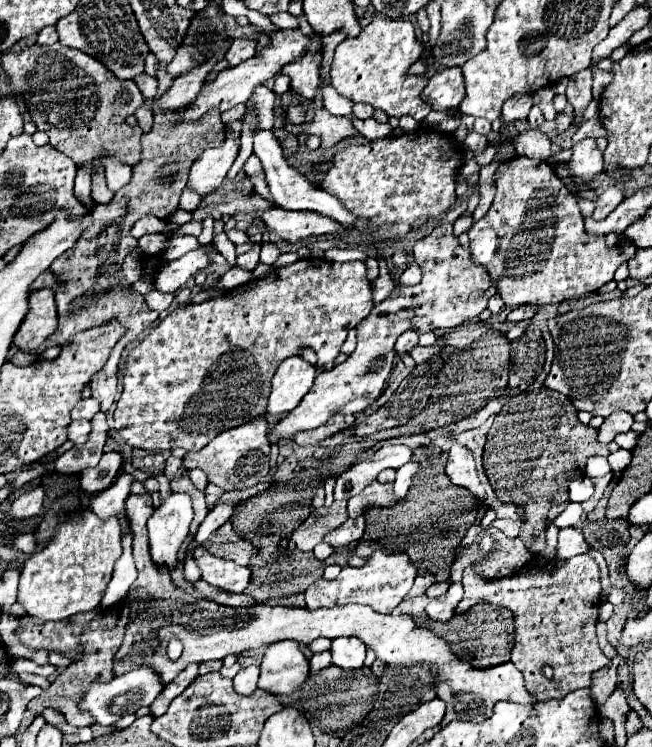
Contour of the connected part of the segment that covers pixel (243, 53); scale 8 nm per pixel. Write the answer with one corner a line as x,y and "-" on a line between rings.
238,38
232,42
226,60
230,66
238,66
240,62
244,62
246,58
252,58
256,54
256,40
248,40
248,38

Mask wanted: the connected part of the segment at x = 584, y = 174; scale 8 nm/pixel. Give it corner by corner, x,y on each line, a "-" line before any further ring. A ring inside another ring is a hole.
584,138
572,146
570,170
576,180
584,180
586,184
592,176
596,176
604,170
602,152
598,150
594,138

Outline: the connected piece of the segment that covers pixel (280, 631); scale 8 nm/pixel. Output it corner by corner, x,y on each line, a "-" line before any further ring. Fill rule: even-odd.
150,494
130,496
126,500
130,524
134,530
134,558
138,568
138,578
132,584
128,596
134,598
130,604
130,626
124,638
122,650
118,650
114,658
114,674
122,674
126,670
134,670
138,666
154,666
154,670
162,670
162,678
172,682
188,664
206,662
206,660
222,660
228,654
240,654
244,650
258,650
272,642
280,640
296,640
300,644
310,644
314,638
340,638
340,636
356,636
368,648
376,652
376,656
388,666
412,666
416,662
428,662
436,666
436,694
446,702
446,716
442,726
448,726
454,720
464,722
484,722
492,716
494,704
498,700
526,700
526,704
536,704
538,700
526,690
522,674
512,666
512,662
498,664
494,668
476,670
470,664
458,660
448,644
434,636
428,628
416,628
412,618
402,616
384,616
370,606
348,604
342,608
322,608
310,612
308,608
284,608
284,606
252,606
252,608
228,608
216,602
198,602
194,596
188,596
182,588
176,588
170,574
158,574
158,566
150,562
148,534
146,522
152,508
-
170,636
182,638
184,652
178,662
170,662
166,658
166,642

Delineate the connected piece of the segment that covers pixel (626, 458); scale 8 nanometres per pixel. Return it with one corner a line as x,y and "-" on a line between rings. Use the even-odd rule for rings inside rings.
618,449
608,456
608,462
613,472
622,473
630,464
632,453
629,450

